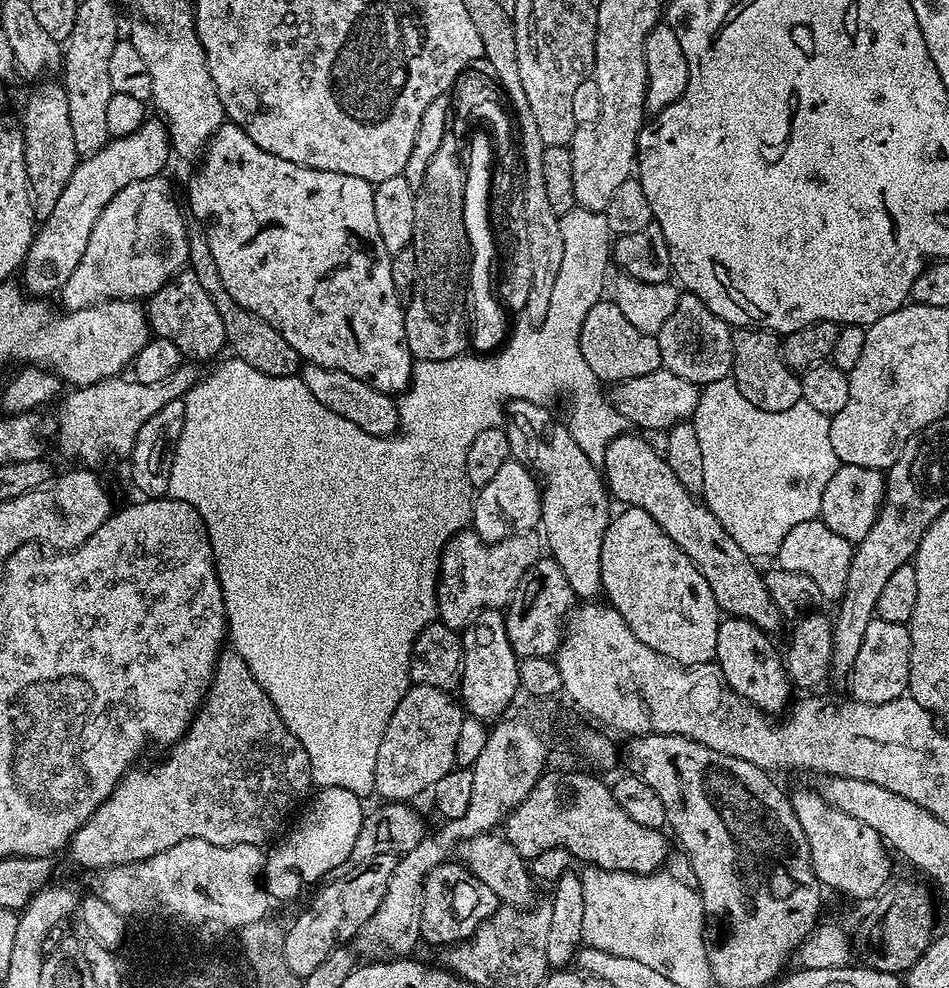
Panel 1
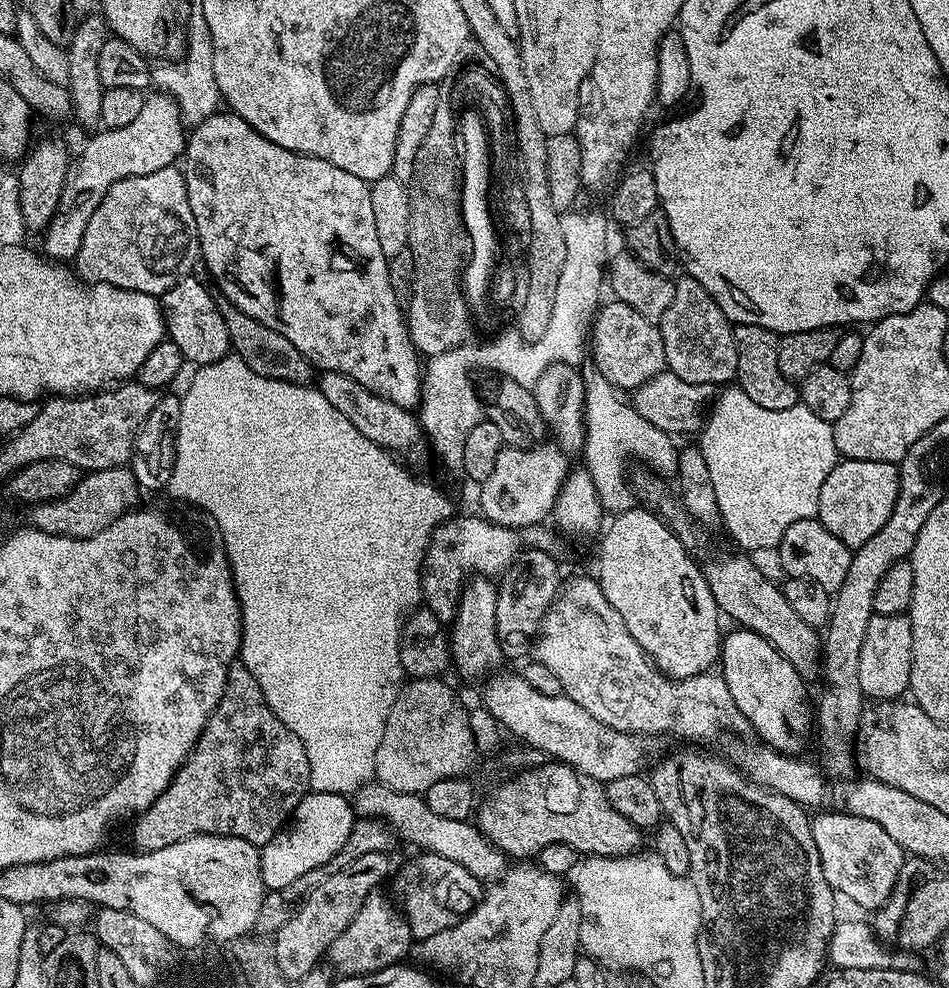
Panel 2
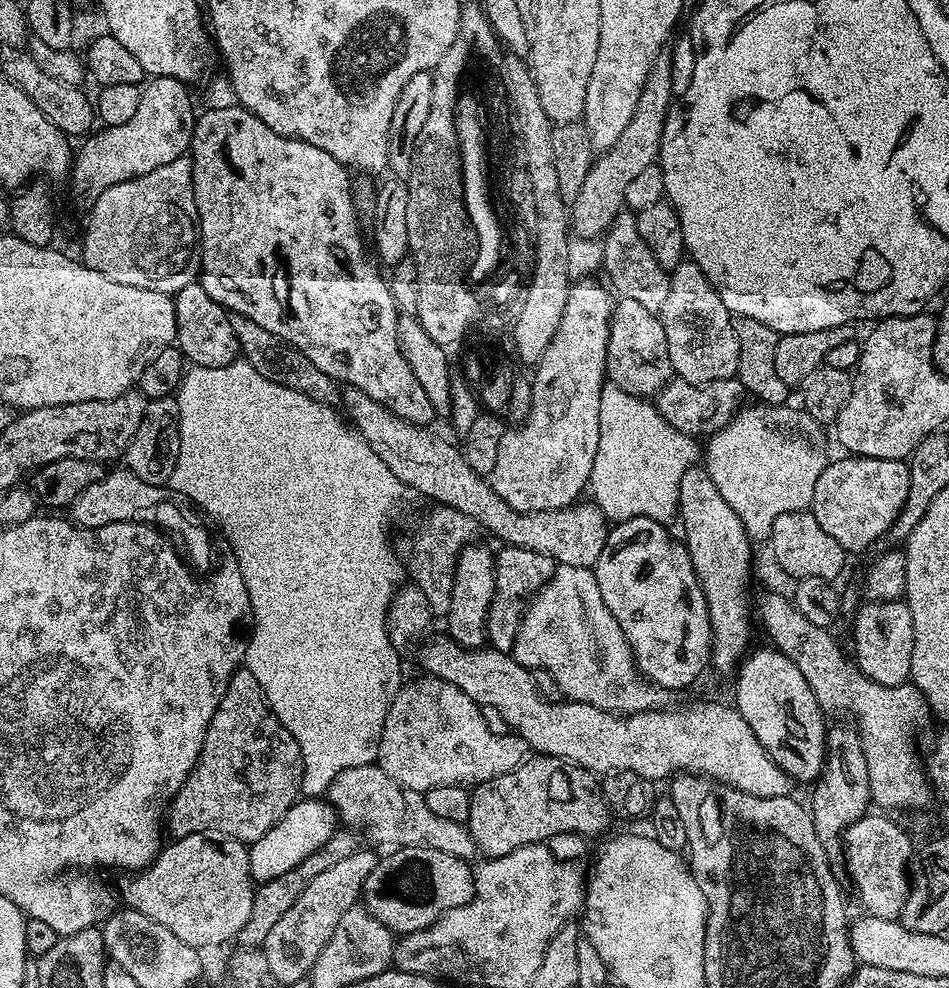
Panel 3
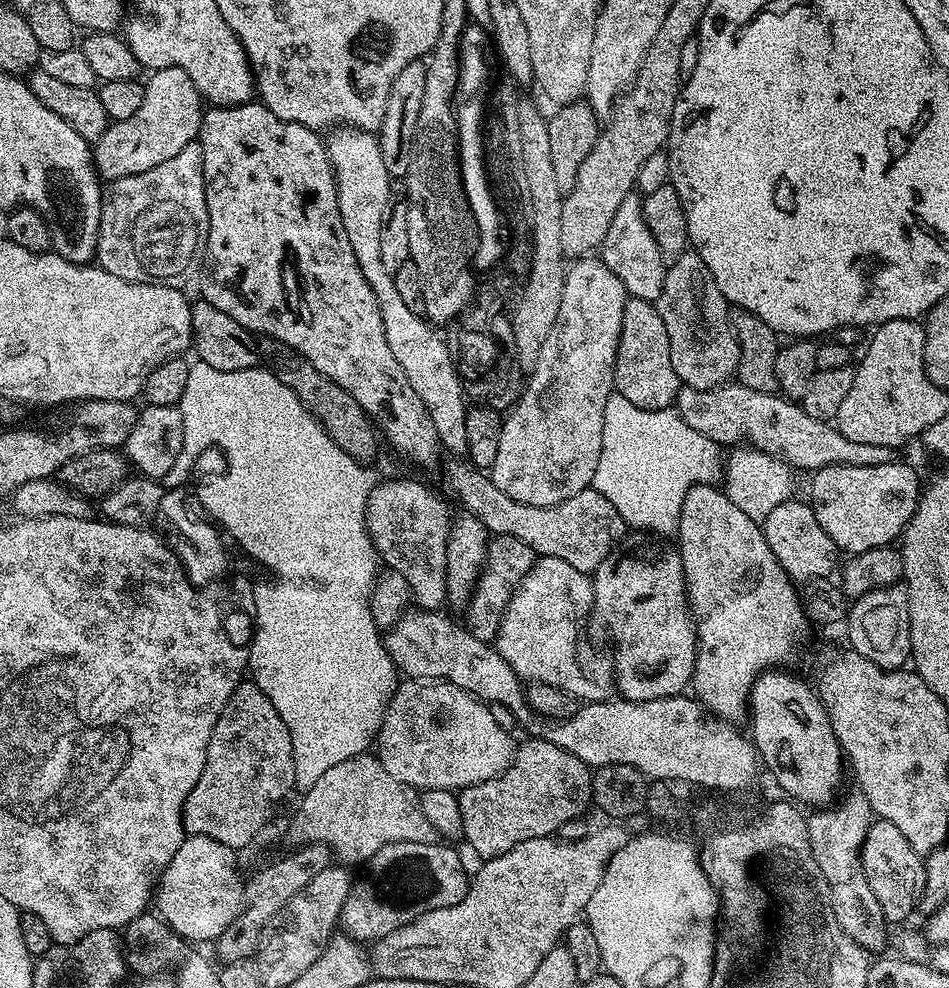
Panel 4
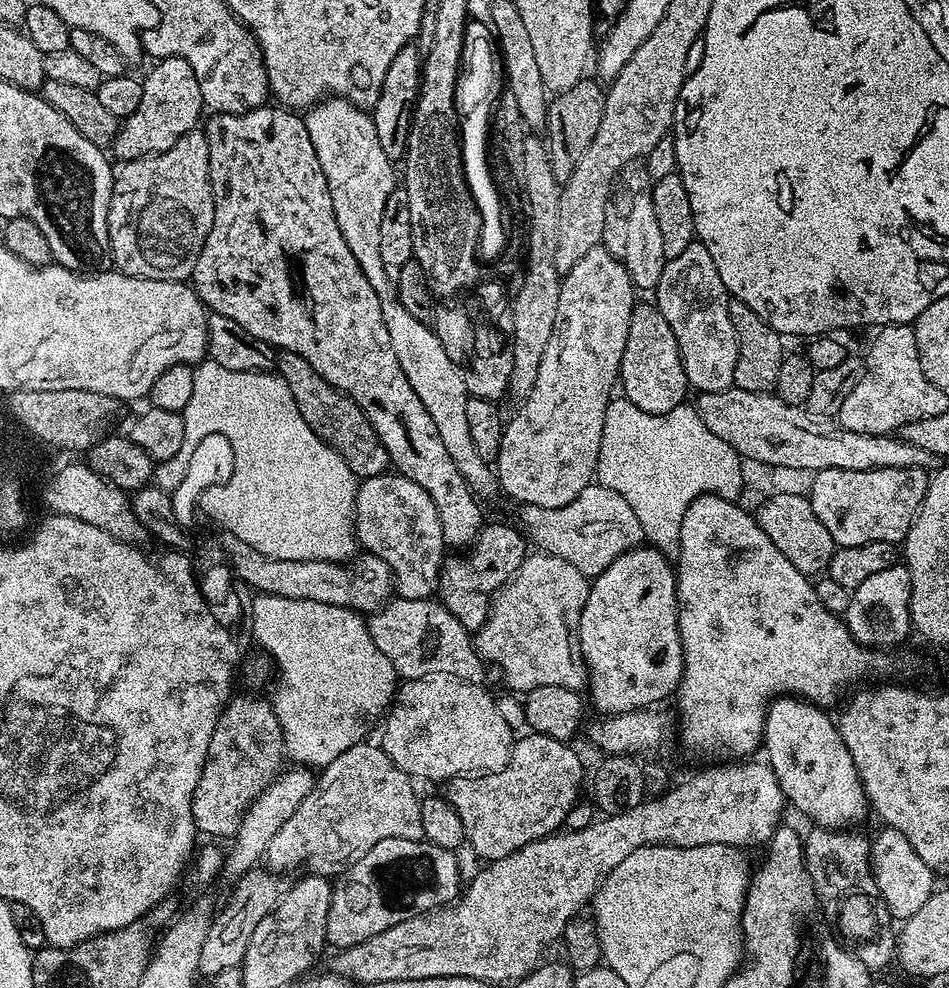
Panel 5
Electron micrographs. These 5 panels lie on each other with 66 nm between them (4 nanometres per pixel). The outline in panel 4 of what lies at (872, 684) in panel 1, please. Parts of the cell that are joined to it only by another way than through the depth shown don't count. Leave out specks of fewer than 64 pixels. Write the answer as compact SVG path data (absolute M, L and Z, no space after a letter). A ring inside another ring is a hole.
M899 583L872 588L866 594L851 601L846 617L848 624L847 647L862 654L874 666L889 670L900 670L909 663L912 655L910 642L910 610L908 609L908 590Z

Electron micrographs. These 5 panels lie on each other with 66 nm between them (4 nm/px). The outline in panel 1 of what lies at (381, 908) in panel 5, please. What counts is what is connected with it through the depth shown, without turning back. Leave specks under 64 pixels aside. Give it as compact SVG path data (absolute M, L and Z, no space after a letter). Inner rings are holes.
M460 862L438 865L424 880L424 905L422 906L421 941L426 945L447 946L468 940L482 922L496 913L498 901L495 893Z

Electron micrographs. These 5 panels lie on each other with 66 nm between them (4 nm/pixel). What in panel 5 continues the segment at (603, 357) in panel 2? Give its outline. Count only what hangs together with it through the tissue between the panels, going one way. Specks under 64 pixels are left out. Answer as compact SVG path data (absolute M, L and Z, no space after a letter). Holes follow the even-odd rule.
M637 303L632 311L618 384L621 389L624 387L623 399L638 406L638 410L646 410L646 414L666 414L679 404L685 403L687 396L684 395L690 392L690 385L686 378L686 370L682 366L678 338L674 338L670 322L662 318L655 303Z

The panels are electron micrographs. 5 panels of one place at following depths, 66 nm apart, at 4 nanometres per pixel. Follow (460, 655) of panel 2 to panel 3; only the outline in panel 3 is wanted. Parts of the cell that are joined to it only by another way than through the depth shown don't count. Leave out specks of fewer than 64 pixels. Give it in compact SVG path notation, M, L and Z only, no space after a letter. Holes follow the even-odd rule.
M473 542L460 551L454 570L454 586L450 590L450 610L446 617L446 635L462 648L485 647L488 634L488 611L496 596L496 557L493 549Z

